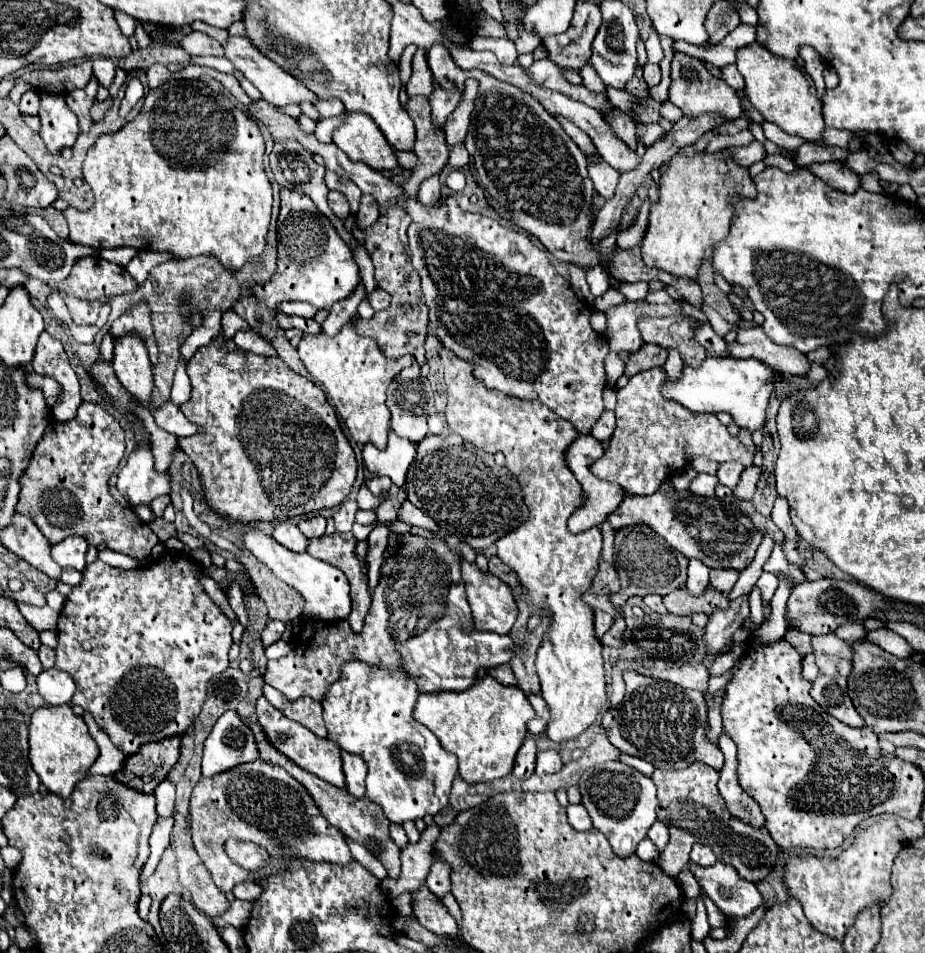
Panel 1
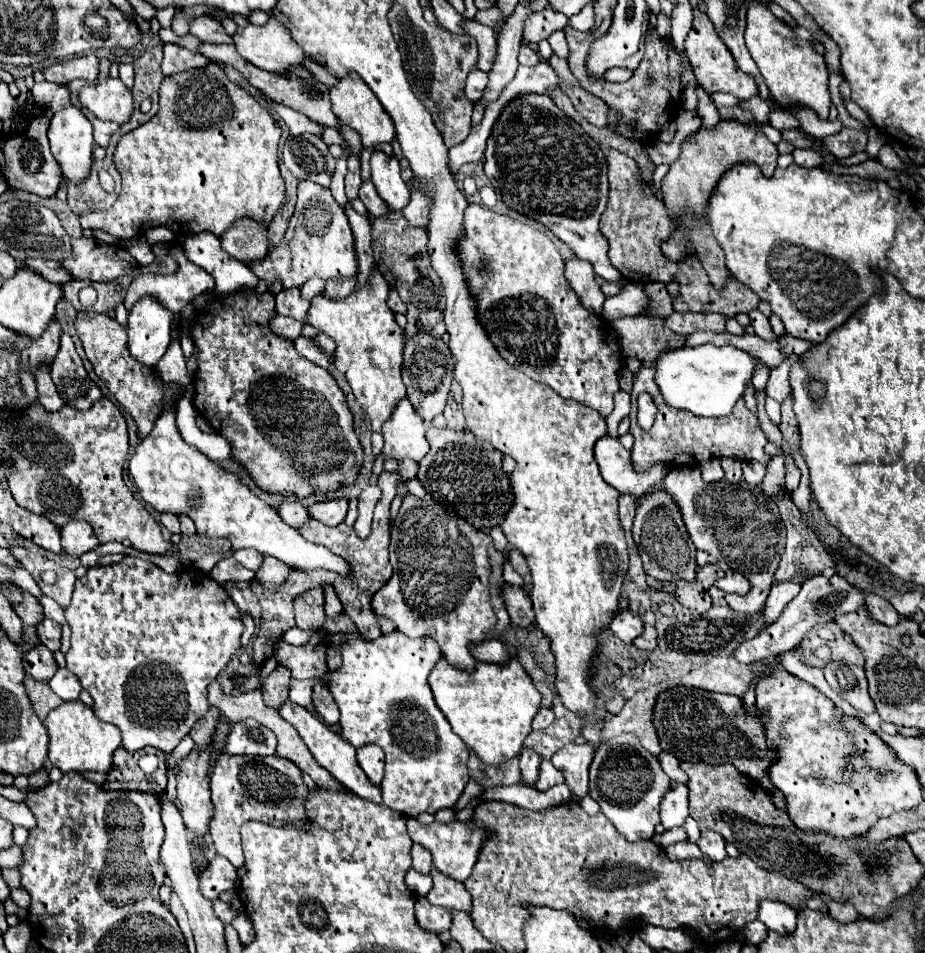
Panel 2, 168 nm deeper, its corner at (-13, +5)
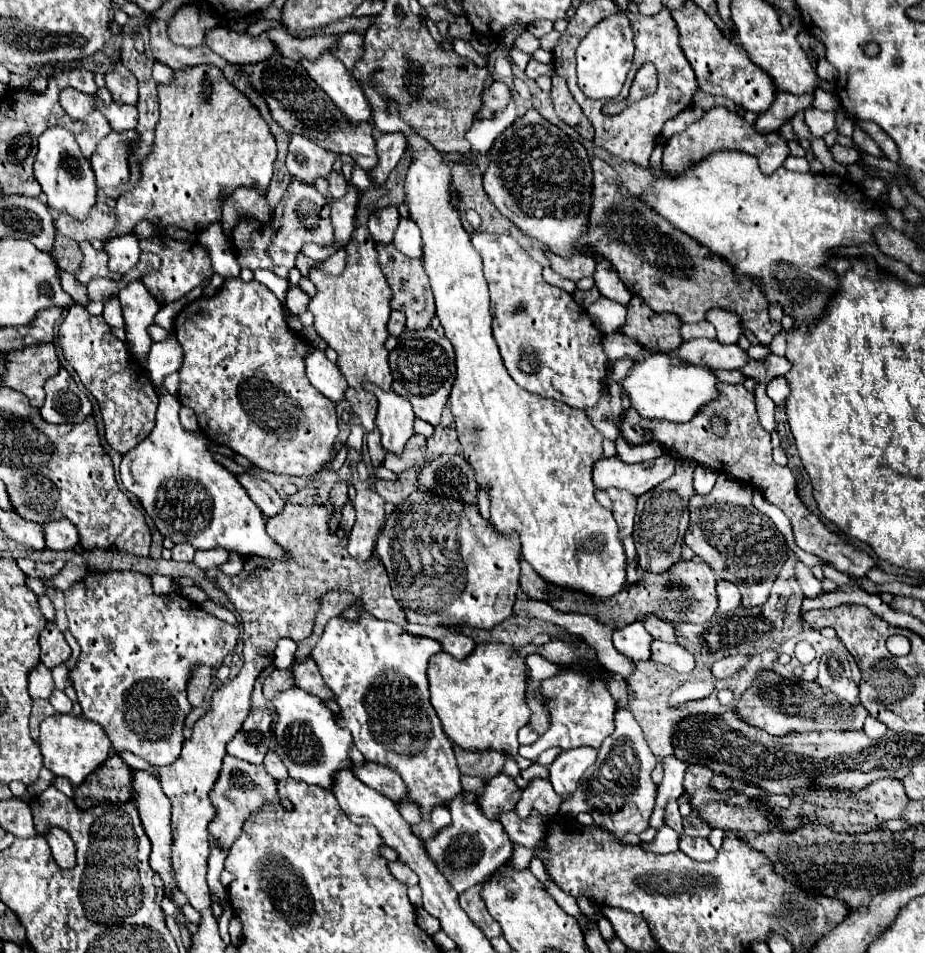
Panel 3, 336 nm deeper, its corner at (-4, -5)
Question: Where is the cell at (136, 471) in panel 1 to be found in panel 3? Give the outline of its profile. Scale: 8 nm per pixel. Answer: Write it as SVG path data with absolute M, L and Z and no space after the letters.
M175 336L151 346L147 372L159 396L157 422L141 444L123 454L119 468L123 486L139 498L157 530L175 544L187 542L195 550L223 548L243 558L259 556L271 562L291 562L291 556L265 532L265 518L245 488L229 470L213 460L207 450L207 440L181 426L181 402L163 386L163 380L181 368L181 360L183 350Z

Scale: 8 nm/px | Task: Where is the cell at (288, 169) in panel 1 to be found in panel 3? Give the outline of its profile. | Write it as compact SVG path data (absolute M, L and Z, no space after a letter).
M291 136L289 150L287 150L287 172L291 178L313 186L317 178L327 178L331 166L335 162L335 154L319 148L317 144L309 142L309 138Z

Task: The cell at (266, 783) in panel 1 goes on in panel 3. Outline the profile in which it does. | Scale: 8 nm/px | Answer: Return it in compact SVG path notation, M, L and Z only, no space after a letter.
M225 756L223 758L223 766L219 772L219 778L213 786L213 790L209 792L209 800L215 808L215 818L209 822L209 834L211 834L211 842L215 846L219 846L223 852L227 852L233 842L239 838L243 824L247 822L247 818L257 812L259 808L267 806L267 804L281 804L281 808L291 808L291 802L287 802L285 798L281 800L281 796L277 794L277 780L263 768L257 764L249 764L245 760L233 758L233 756Z

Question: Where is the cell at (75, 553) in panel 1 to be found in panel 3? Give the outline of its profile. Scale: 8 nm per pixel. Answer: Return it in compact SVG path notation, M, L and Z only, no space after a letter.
M57 520L45 524L45 544L47 548L57 552L75 550L75 546L79 544L79 534L75 524L69 520Z

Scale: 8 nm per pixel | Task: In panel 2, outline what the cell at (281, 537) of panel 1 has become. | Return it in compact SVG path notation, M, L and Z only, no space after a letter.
M282 500L282 504L278 506L278 514L292 528L298 528L308 520L308 512L298 500Z

